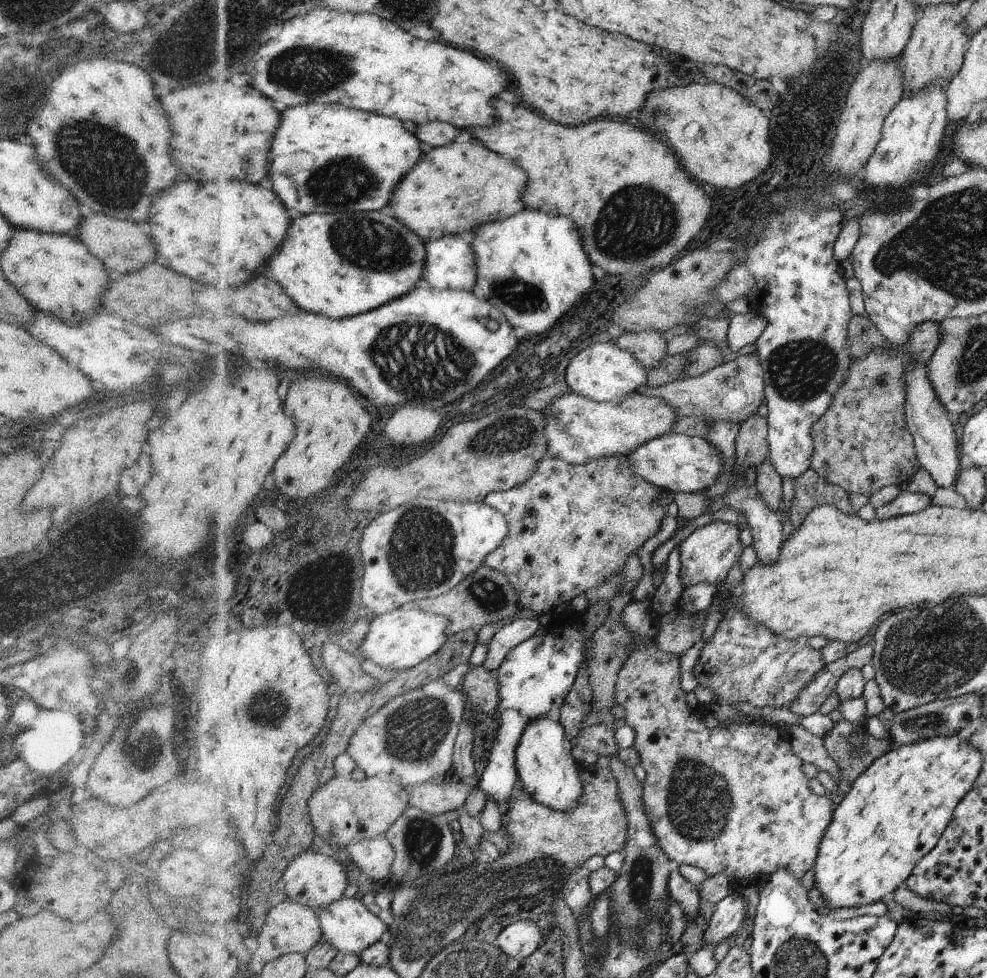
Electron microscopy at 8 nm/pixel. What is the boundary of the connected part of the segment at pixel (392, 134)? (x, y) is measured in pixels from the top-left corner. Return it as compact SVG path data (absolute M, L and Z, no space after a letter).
M308 103L290 108L284 114L284 126L279 128L271 156L272 187L295 216L336 213L336 210L344 212L346 208L358 212L382 210L424 154L419 136L408 132L400 118L355 109L342 103Z

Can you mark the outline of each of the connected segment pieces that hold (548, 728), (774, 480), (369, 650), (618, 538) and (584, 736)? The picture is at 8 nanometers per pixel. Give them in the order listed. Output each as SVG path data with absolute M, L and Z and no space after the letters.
M542 717L527 726L515 752L518 776L524 784L525 794L559 813L575 809L583 797L582 772L578 774L574 756L570 756L564 731L554 720Z
M770 458L756 468L755 475L753 476L755 489L762 497L762 501L771 511L779 512L783 507L782 480Z
M417 605L404 606L372 619L371 631L364 643L364 657L386 669L398 672L413 669L444 648L449 639L451 620L442 614L434 614Z
M547 455L539 462L535 473L522 485L505 491L496 491L485 497L484 503L494 507L506 516L507 522L510 524L510 532L507 534L503 544L486 558L484 564L507 575L518 593L519 608L528 608L528 610L532 610L535 616L540 618L554 615L560 605L571 602L576 596L586 594L589 590L599 587L607 580L609 575L614 575L617 571L620 571L624 567L626 558L636 548L640 548L650 536L654 536L660 530L660 524L662 524L662 518L664 518L664 508L659 503L660 494L658 488L654 488L654 485L646 484L646 481L636 475L632 468L632 463L628 457L608 457L599 461L590 461L585 465L573 465L572 463L567 463L564 459Z
M602 723L594 724L583 728L574 738L574 743L584 750L597 752L599 756L610 757L619 750L614 733L615 730Z

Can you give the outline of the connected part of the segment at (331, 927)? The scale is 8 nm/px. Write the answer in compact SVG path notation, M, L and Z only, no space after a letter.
M360 896L352 899L344 897L341 901L331 904L320 911L320 918L324 940L331 942L340 953L362 956L371 946L388 938L389 928L382 922L380 916L370 912L368 906L364 906Z

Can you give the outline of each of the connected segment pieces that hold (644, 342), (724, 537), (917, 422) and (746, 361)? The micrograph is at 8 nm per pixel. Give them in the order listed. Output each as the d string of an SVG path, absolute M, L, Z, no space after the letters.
M643 330L637 333L624 331L612 342L635 355L647 370L657 367L668 355L666 353L667 341L656 331Z
M712 521L697 528L679 545L680 556L679 568L680 583L684 588L697 585L698 583L722 584L727 580L728 573L742 554L740 544L740 532L734 524L726 524L722 521Z
M918 361L906 374L906 421L912 438L915 439L915 449L918 451L919 463L925 469L938 487L955 490L956 472L958 472L960 453L958 442L953 428L953 418L949 414L947 407L943 405L936 394L935 387L931 383L927 373L927 364L921 365Z
M756 354L733 355L730 359L697 377L678 379L671 383L650 387L642 385L638 393L664 399L681 416L703 416L707 421L745 422L758 410L765 399L765 380L761 362Z

